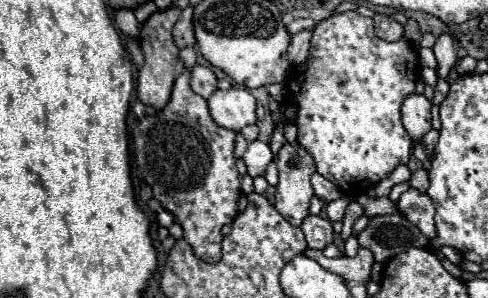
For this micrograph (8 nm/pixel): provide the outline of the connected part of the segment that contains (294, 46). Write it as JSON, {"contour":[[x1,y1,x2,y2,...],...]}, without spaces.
{"contour":[[301,31,301,33,291,37,291,45,289,45,289,51,287,51,291,65,301,65,307,59,309,41,311,41,311,31]]}

